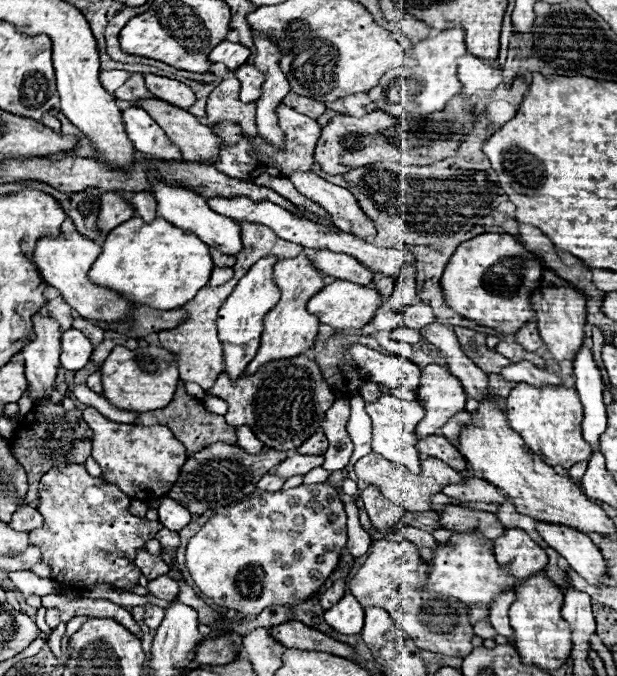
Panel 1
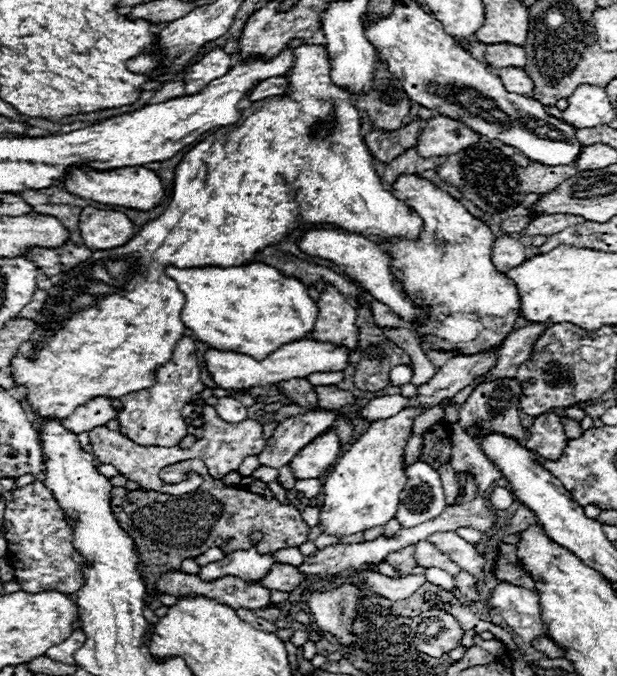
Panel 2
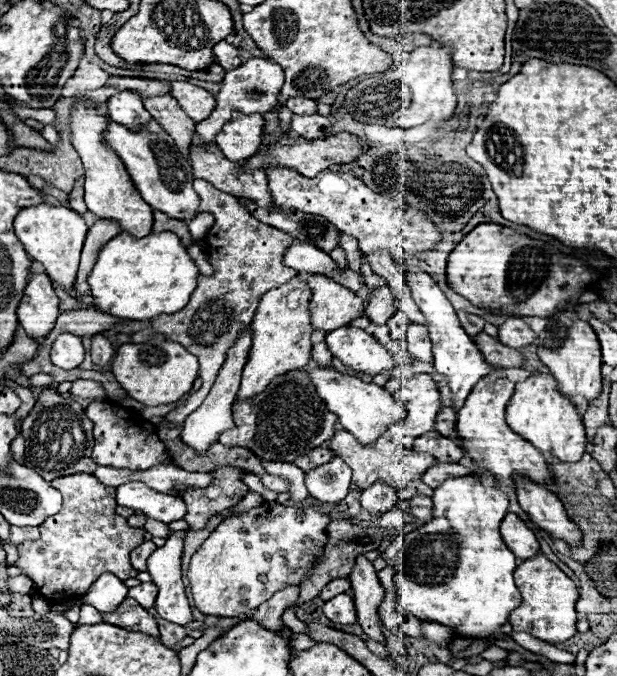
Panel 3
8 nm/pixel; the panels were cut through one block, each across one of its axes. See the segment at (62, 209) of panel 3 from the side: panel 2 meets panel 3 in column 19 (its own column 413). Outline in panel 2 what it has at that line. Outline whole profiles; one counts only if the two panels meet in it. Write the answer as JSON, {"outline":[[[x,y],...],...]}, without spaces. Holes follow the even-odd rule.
{"outline":[[[302,44],[298,48],[294,48],[294,64],[290,68],[290,72],[286,74],[288,80],[288,90],[282,96],[272,96],[268,100],[262,102],[254,102],[250,108],[242,110],[240,120],[230,124],[230,126],[222,126],[218,128],[214,134],[210,134],[206,140],[198,142],[178,164],[176,174],[174,174],[174,186],[172,186],[172,200],[166,206],[164,214],[158,216],[156,220],[150,220],[148,224],[144,224],[140,228],[140,232],[126,242],[124,246],[112,248],[112,250],[96,250],[92,252],[92,256],[86,262],[80,262],[76,268],[62,272],[62,276],[54,282],[54,286],[48,290],[48,298],[44,302],[44,310],[34,318],[34,322],[38,324],[36,330],[32,332],[30,340],[18,346],[16,356],[10,362],[12,368],[12,380],[16,386],[24,386],[26,388],[26,404],[32,408],[32,414],[40,420],[52,418],[52,420],[64,420],[68,418],[78,406],[86,404],[86,400],[92,400],[96,396],[110,396],[110,398],[120,398],[144,388],[150,388],[156,382],[156,368],[166,364],[176,348],[176,342],[184,336],[186,326],[180,322],[180,310],[184,306],[184,296],[174,286],[174,282],[162,274],[164,266],[178,266],[178,268],[196,268],[196,266],[236,266],[236,264],[250,264],[254,262],[254,254],[260,248],[266,248],[274,242],[280,242],[288,232],[292,232],[294,228],[298,228],[296,224],[336,224],[342,230],[348,232],[358,232],[364,236],[382,236],[382,238],[390,238],[390,236],[400,236],[400,238],[418,238],[422,220],[410,212],[410,208],[406,208],[404,202],[396,200],[392,196],[392,192],[388,192],[382,186],[382,180],[378,178],[376,170],[374,170],[374,158],[364,142],[364,138],[360,136],[360,112],[358,108],[350,102],[352,94],[346,88],[336,86],[330,80],[330,58],[328,58],[328,50],[326,46],[316,46],[316,44]]]}

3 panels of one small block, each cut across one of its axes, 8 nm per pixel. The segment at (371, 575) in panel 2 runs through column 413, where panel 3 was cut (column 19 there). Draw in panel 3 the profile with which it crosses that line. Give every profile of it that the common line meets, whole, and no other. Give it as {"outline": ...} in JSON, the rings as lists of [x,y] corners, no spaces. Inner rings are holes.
{"outline":[[[22,574],[16,576],[16,578],[10,578],[10,580],[6,582],[6,590],[8,590],[10,594],[30,594],[32,588],[34,588],[32,580],[28,580],[28,578],[22,576]]]}

